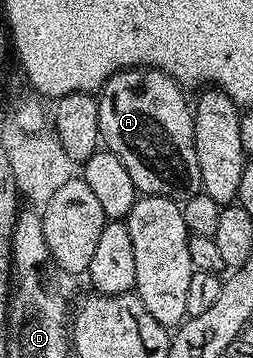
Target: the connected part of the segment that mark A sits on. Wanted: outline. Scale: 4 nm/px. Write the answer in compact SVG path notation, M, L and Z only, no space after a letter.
M147 67L120 69L99 90L100 140L107 152L122 159L137 194L183 203L202 191L194 147L194 109L183 91L181 82L161 69Z

